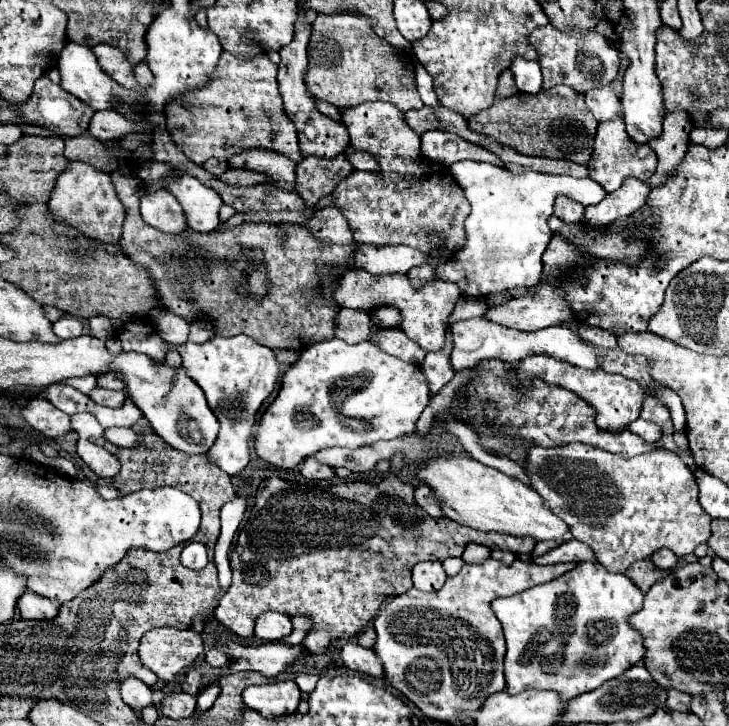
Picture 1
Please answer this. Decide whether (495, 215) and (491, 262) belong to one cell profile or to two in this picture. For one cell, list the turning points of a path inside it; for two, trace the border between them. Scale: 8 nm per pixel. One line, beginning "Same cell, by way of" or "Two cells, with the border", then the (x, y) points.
Same cell, by way of (490, 239)

